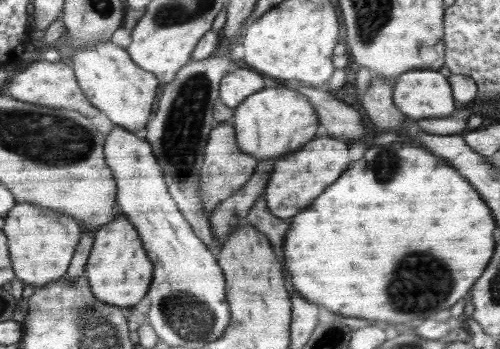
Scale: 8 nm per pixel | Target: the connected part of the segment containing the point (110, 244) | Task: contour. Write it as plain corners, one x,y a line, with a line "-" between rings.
120,213
110,224
97,228
84,273
100,301
123,309
145,301
148,287
151,287
153,280
152,269
155,266
144,249
143,240
126,216

